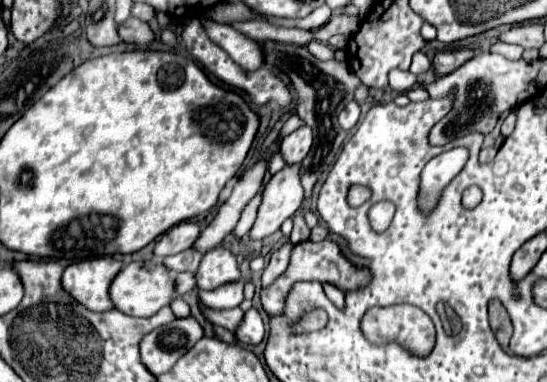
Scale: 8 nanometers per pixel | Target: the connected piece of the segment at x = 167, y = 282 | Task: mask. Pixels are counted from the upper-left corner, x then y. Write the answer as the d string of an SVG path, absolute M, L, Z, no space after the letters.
M134 261L134 263L126 265L114 279L114 285L110 287L110 297L114 299L116 309L126 315L132 315L132 317L150 317L150 315L158 313L162 307L172 303L174 295L176 295L174 275L160 261L150 263L150 265L144 261Z

